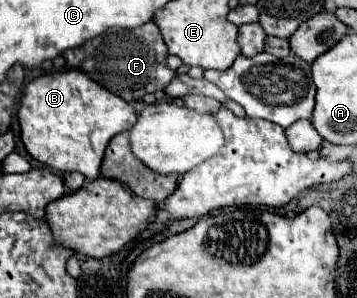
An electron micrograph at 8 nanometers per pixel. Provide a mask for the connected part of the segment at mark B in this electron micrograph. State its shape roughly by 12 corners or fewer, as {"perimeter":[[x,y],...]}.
{"perimeter":[[79,69],[33,79],[21,141],[55,171],[101,175],[137,113]]}

